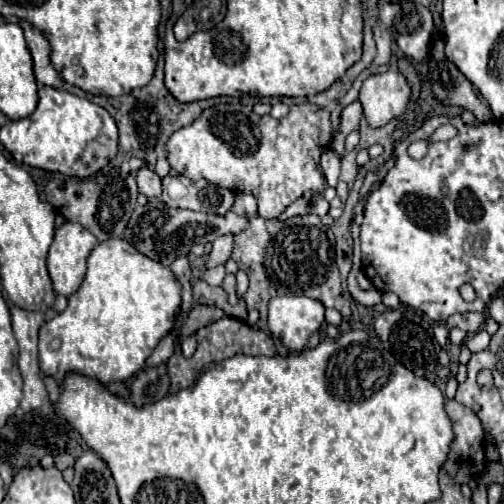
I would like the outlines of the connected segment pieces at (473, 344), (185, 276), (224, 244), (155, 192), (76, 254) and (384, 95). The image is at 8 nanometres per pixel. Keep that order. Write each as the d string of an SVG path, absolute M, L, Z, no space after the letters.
M479 330L475 336L471 336L469 340L467 340L467 348L475 354L475 352L483 352L487 346L489 346L489 340L491 340L491 336L485 332L485 330Z
M177 256L171 264L173 274L179 278L179 282L183 284L183 304L181 304L181 316L185 316L185 312L191 306L191 268L189 268L189 260L187 256Z
M227 234L227 236L219 236L215 242L213 242L213 250L205 256L205 262L203 262L203 270L211 270L219 264L225 264L231 256L231 250L233 250L233 236Z
M143 166L137 174L137 186L139 192L147 198L159 198L161 196L161 178L147 166Z
M65 222L59 230L55 230L47 268L57 294L71 296L77 292L85 278L85 260L97 244L99 240L81 224Z
M399 70L369 76L359 90L363 114L373 128L385 126L389 120L403 116L409 98L411 88Z

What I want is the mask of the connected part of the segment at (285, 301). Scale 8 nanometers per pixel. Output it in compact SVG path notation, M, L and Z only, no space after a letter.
M277 296L269 302L269 330L287 350L303 350L311 334L319 332L325 322L325 306L309 296Z

